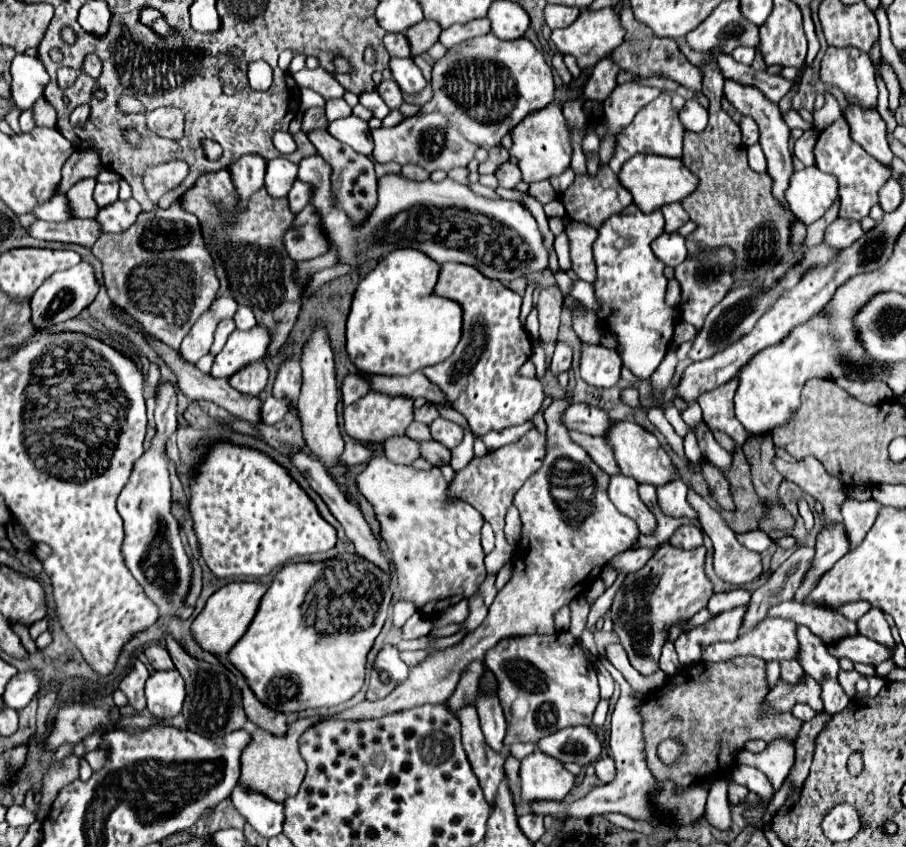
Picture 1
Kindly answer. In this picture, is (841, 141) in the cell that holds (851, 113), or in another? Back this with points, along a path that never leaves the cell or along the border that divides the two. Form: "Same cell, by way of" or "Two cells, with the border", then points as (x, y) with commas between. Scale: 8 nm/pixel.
Two cells, with the border (843, 116), (849, 123), (851, 138), (861, 148), (864, 148), (867, 154), (878, 160), (878, 163), (892, 169)

